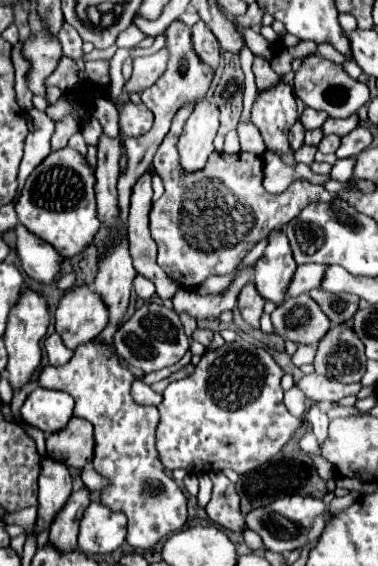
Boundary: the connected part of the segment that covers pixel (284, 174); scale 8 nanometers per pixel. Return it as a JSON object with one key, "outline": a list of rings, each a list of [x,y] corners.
{"outline":[[[266,151],[262,155],[266,165],[266,179],[264,187],[270,193],[282,193],[288,189],[288,185],[294,179],[306,179],[312,183],[323,185],[331,179],[330,175],[319,175],[312,173],[310,166],[303,163],[296,163],[296,167],[288,167],[280,161],[280,157],[274,151]]]}

